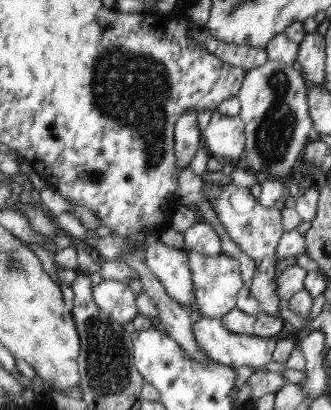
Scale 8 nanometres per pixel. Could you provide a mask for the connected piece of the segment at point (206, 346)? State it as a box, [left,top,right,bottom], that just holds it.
[191,316,278,371]

